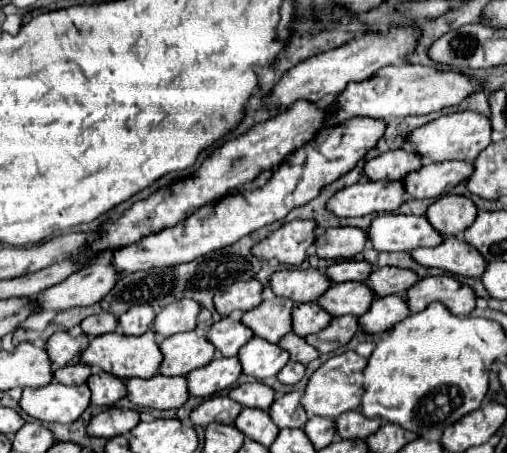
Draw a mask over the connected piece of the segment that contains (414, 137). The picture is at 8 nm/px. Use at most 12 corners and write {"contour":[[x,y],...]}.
{"contour":[[477,111],[441,115],[405,141],[423,161],[473,163],[491,145]]}

